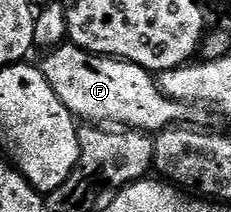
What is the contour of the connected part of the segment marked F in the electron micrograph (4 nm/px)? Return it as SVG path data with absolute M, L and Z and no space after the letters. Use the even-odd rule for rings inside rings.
M72 42L58 44L56 48L44 53L45 61L39 64L42 74L47 78L51 90L67 106L69 113L81 122L96 122L98 125L124 126L137 128L140 132L160 134L166 128L180 125L191 112L190 105L172 100L160 89L154 73L141 68L130 60L118 60L116 56L96 56L94 52L83 50Z

